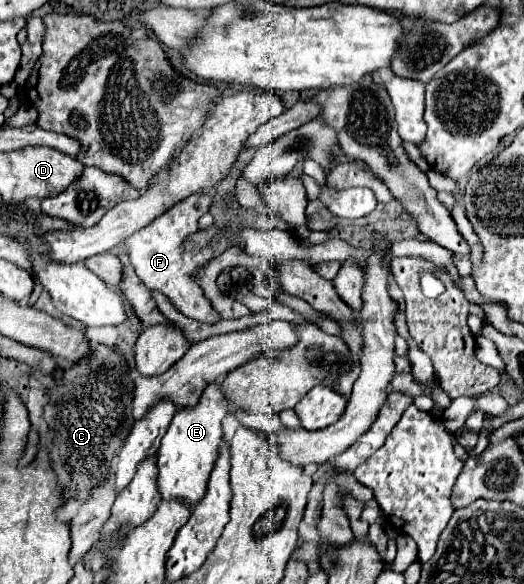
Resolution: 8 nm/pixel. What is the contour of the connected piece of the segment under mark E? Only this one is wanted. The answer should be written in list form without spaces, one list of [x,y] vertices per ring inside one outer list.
[[[211,382],[195,406],[187,406],[175,412],[157,452],[157,484],[163,500],[187,498],[187,502],[195,504],[205,496],[209,474],[213,472],[213,464],[217,462],[219,448],[225,440],[223,418],[227,416],[227,412],[229,400],[225,398],[219,382]]]

